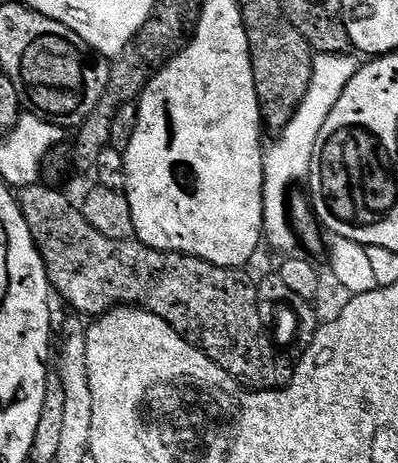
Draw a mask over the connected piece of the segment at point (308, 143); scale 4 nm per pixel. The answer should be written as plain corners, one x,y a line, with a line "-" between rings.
321,54
316,57
313,66
313,80
309,83
307,94
301,99
297,113
289,119
285,128
280,129
278,136
281,137
274,142
273,149
270,152
268,149
264,153
266,181
293,180
296,176
303,175
308,168
310,171
323,126
335,102
339,102
347,82
351,82
351,78
357,73
358,67
358,57
353,54

